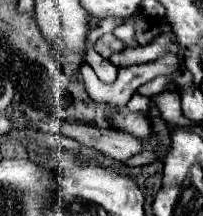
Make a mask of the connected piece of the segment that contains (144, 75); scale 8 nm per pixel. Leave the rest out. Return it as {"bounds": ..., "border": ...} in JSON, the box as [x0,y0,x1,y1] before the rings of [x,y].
{"bounds":[79,62,175,108],"border":[[[87,62],[81,64],[79,72],[81,72],[87,94],[97,104],[115,108],[115,106],[125,106],[129,102],[129,98],[133,96],[133,92],[141,84],[153,80],[159,74],[171,74],[173,72],[171,68],[175,68],[175,66],[161,66],[159,62],[143,64],[143,66],[137,66],[137,68],[121,68],[119,76],[117,76],[117,80],[113,84],[105,84],[105,82],[99,80],[97,74],[93,72],[93,68]]]}

